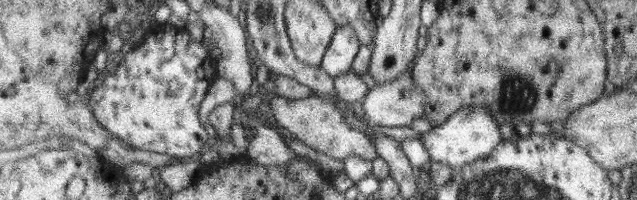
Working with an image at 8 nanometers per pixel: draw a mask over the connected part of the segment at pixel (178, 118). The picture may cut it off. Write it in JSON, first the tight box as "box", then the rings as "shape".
{"box":[88,23,221,161],"shape":[[[159,23],[148,30],[141,43],[127,53],[112,75],[104,76],[90,92],[88,104],[104,127],[127,144],[141,150],[167,154],[175,161],[198,158],[201,148],[209,142],[209,134],[201,124],[199,110],[207,96],[209,86],[221,77],[215,60],[209,56],[201,42],[193,40],[185,27]]]}

